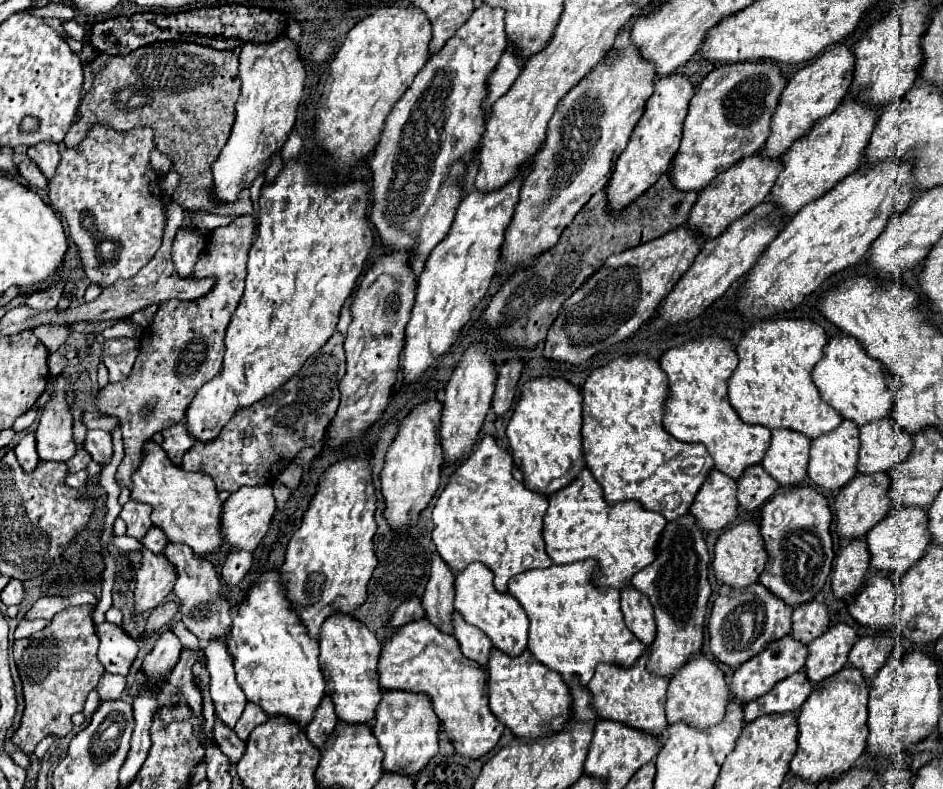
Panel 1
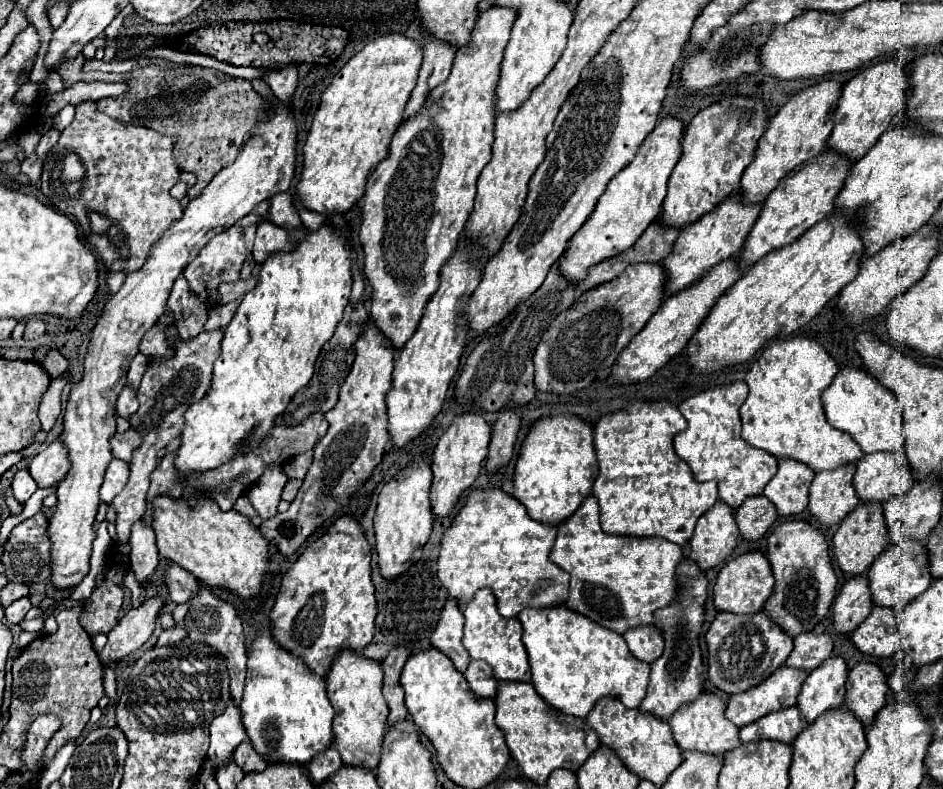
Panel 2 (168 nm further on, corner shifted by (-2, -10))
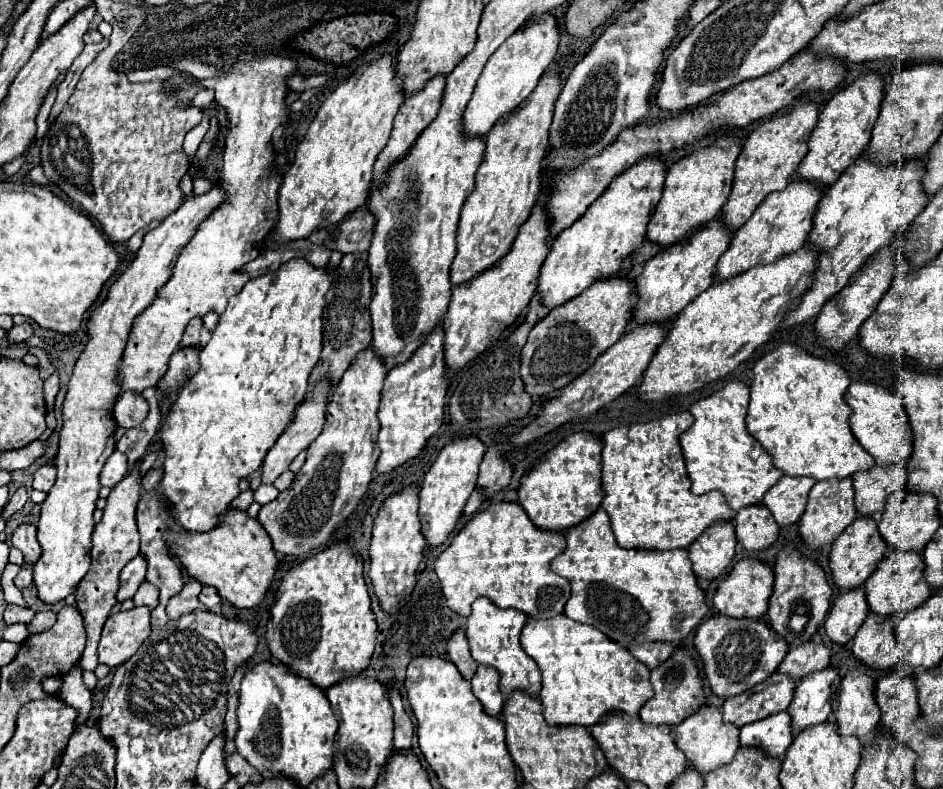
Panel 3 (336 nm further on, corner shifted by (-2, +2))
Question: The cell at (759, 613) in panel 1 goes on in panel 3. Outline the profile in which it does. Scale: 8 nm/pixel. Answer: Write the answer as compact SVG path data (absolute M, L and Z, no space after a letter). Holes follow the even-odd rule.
M725 615L707 617L695 633L695 647L703 659L705 675L711 685L711 691L719 697L733 697L759 681L765 681L787 655L787 641L779 637L765 621L761 619L733 619Z

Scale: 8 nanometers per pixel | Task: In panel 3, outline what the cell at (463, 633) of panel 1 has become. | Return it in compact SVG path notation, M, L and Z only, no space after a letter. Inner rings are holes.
M479 665L471 679L471 689L477 695L477 699L483 703L483 707L489 715L501 713L503 693L499 689L499 673L495 673L495 669Z

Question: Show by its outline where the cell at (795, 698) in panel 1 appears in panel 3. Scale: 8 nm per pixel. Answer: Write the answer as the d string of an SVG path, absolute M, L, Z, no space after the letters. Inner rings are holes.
M787 711L773 713L771 717L741 727L741 745L761 747L767 755L773 757L783 757L791 741L793 729L791 729L791 715Z

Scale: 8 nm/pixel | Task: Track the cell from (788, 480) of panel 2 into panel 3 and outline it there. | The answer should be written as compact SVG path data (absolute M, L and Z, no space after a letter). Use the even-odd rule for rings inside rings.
M783 475L763 497L765 507L773 513L779 525L793 525L805 511L807 493L815 485L811 477Z

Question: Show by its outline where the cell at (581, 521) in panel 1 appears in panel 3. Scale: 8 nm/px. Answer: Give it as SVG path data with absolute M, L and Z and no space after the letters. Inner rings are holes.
M597 509L585 521L569 527L565 531L567 547L561 555L557 555L551 563L551 569L571 583L571 597L565 605L567 617L593 625L601 629L607 637L627 647L631 641L681 641L687 637L691 629L695 629L701 619L707 615L705 593L699 589L697 579L691 569L691 561L687 549L669 549L669 551L653 551L653 549L625 549L619 547L605 509Z

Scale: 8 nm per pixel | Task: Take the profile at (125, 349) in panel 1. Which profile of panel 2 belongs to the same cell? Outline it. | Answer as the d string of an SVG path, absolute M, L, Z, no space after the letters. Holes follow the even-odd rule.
M125 385L117 399L117 415L123 419L129 419L137 409L139 409L139 401L135 397L135 391L129 385Z

